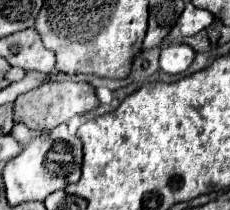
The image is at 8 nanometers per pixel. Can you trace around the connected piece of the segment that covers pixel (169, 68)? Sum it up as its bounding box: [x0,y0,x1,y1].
[160,44,194,74]

